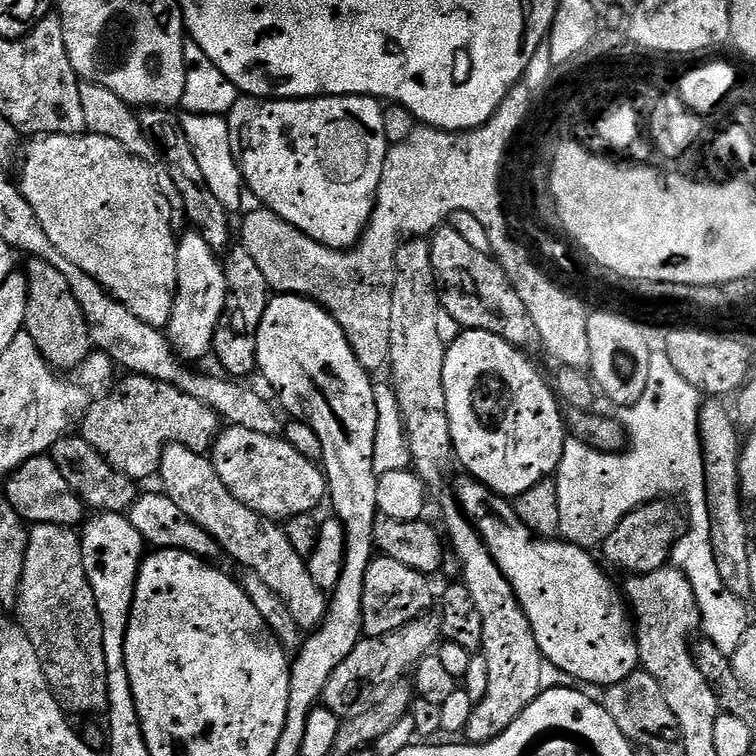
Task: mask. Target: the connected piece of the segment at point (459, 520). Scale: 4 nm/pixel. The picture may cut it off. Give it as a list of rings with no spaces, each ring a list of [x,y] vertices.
[[[455,499],[448,500],[444,504],[444,524],[448,527],[449,537],[447,536],[447,539],[450,541],[451,549],[453,546],[457,554],[460,555],[460,562],[464,566],[462,583],[468,587],[470,594],[474,594],[474,602],[478,602],[478,610],[481,611],[484,619],[482,652],[488,657],[490,674],[488,675],[486,694],[473,707],[470,714],[466,740],[470,744],[485,744],[486,741],[498,738],[498,734],[505,732],[510,726],[510,722],[514,722],[514,718],[518,718],[518,714],[522,714],[522,710],[526,710],[526,706],[530,706],[530,702],[534,702],[534,698],[540,695],[546,684],[544,681],[546,661],[544,653],[540,651],[540,644],[536,640],[536,632],[532,629],[532,623],[528,621],[528,616],[516,597],[515,590],[504,577],[498,562],[492,556],[491,549],[484,544],[480,533],[476,531],[476,525],[464,515],[460,504]]]

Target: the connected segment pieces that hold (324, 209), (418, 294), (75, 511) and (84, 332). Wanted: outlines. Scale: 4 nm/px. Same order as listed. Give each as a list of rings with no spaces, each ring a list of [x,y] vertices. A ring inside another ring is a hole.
[[[241,95],[239,100],[226,116],[230,126],[230,140],[236,155],[236,161],[244,175],[245,185],[257,196],[259,203],[269,208],[274,214],[281,216],[290,226],[302,230],[310,238],[314,238],[327,248],[343,248],[345,250],[359,244],[368,221],[372,218],[372,211],[376,209],[376,201],[380,195],[382,170],[388,157],[390,141],[386,134],[385,105],[375,96],[314,96],[311,98],[297,98],[294,100],[277,100],[275,98],[261,98],[259,96]]]
[[[412,238],[407,242],[401,243],[400,255],[396,258],[396,285],[394,286],[394,298],[392,299],[392,329],[390,330],[390,383],[395,388],[397,394],[397,402],[400,406],[401,418],[407,431],[408,448],[412,452],[414,461],[414,471],[429,489],[435,490],[444,480],[444,475],[448,472],[448,467],[454,464],[454,449],[452,446],[452,431],[450,430],[450,418],[447,411],[446,386],[444,385],[444,363],[446,362],[446,354],[448,349],[446,342],[442,338],[442,334],[438,334],[438,318],[442,315],[442,292],[438,287],[436,279],[436,271],[432,265],[432,245],[427,239]]]
[[[45,454],[28,459],[22,466],[16,468],[11,476],[7,477],[5,484],[4,491],[8,500],[14,505],[21,519],[27,523],[77,527],[87,517],[87,505],[66,482],[65,476],[58,470],[51,455]]]
[[[32,258],[27,261],[28,305],[24,327],[34,338],[38,350],[57,370],[63,368],[79,369],[84,360],[94,351],[92,329],[86,322],[86,314],[70,286],[66,274],[46,260]]]

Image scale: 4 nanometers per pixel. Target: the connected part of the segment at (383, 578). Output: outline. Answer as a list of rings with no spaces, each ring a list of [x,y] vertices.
[[[383,554],[373,556],[370,566],[366,570],[366,586],[362,592],[362,618],[364,619],[365,633],[368,636],[385,636],[386,633],[398,630],[411,620],[425,615],[431,609],[428,607],[434,604],[432,584],[428,580],[431,579],[425,573],[406,566],[406,562],[398,562],[398,558],[390,558]]]

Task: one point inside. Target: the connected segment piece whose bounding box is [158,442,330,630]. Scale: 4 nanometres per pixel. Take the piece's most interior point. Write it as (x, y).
(190, 480)

